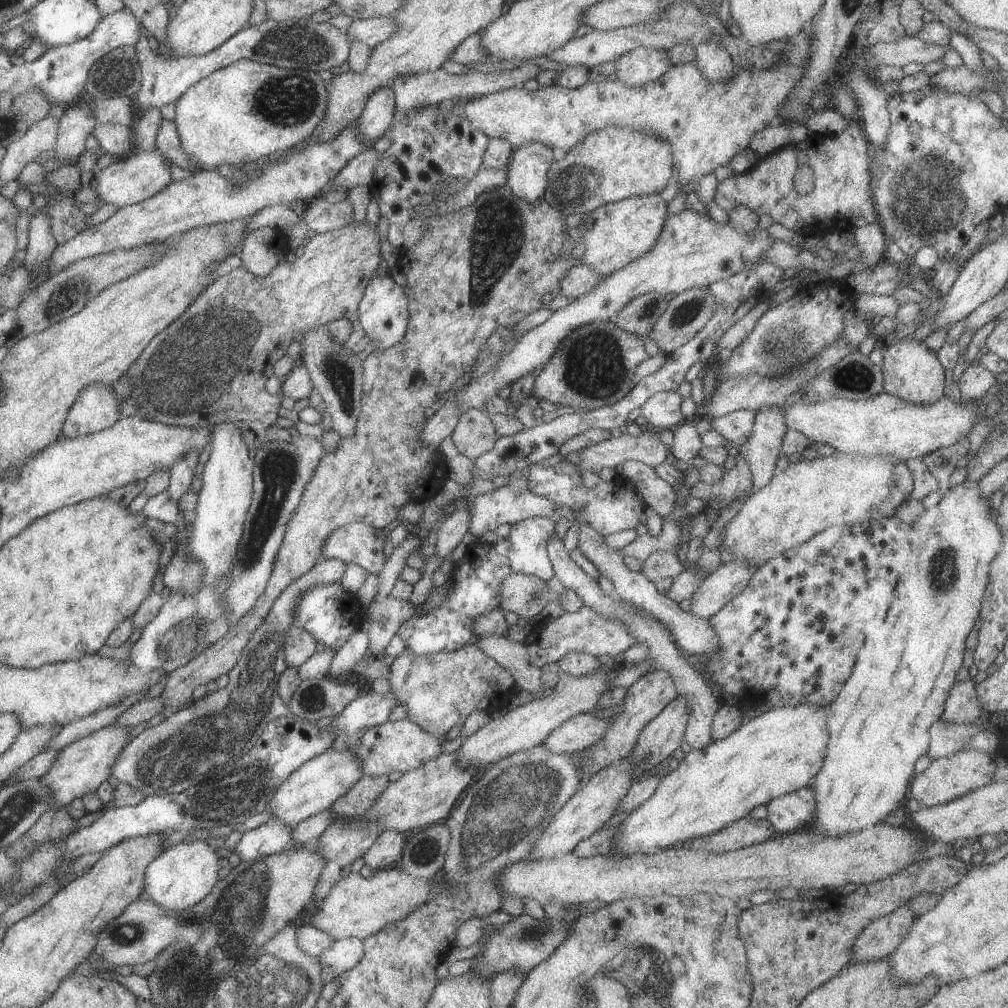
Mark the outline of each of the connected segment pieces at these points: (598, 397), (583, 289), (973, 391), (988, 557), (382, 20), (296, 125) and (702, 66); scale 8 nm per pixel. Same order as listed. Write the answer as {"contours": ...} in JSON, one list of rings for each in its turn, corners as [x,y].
{"contours":[[[[613,320],[591,322],[572,330],[556,347],[554,354],[536,373],[535,388],[532,394],[538,400],[548,400],[552,406],[570,406],[576,410],[591,411],[610,406],[622,400],[640,380],[635,373],[636,367],[648,358],[644,339],[621,329]]],[[[578,262],[560,281],[560,292],[564,296],[577,299],[592,292],[604,279],[603,275],[592,270],[588,265]]],[[[977,357],[957,379],[961,396],[966,400],[978,401],[982,399],[988,389],[995,384],[995,376],[980,362],[980,357]]],[[[966,479],[948,489],[936,506],[925,508],[911,525],[908,550],[886,618],[879,627],[866,632],[865,643],[856,655],[854,672],[830,705],[833,712],[827,724],[830,740],[824,766],[812,783],[817,811],[808,830],[829,837],[857,833],[884,823],[891,812],[905,806],[916,774],[915,762],[927,754],[929,728],[941,718],[956,674],[963,667],[966,637],[976,626],[991,562],[1002,550],[1001,528],[993,519],[988,500],[981,493],[979,481]]],[[[394,15],[374,17],[373,19],[356,19],[351,26],[344,30],[349,38],[349,42],[356,39],[366,42],[368,46],[374,48],[381,42],[387,41],[397,33],[400,24]]],[[[248,59],[210,73],[184,92],[176,102],[174,122],[184,150],[193,156],[201,170],[216,170],[220,165],[240,166],[278,154],[310,139],[326,114],[329,90],[325,80],[312,70],[284,69]]],[[[718,35],[697,44],[696,50],[694,62],[708,80],[727,81],[736,72],[731,54]]]]}

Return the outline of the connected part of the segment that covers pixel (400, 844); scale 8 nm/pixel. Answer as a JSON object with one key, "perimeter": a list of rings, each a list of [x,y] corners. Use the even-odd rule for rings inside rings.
{"perimeter":[[[386,829],[378,835],[376,842],[366,851],[363,856],[365,864],[378,869],[388,869],[398,864],[405,847],[405,834],[394,829]]]}

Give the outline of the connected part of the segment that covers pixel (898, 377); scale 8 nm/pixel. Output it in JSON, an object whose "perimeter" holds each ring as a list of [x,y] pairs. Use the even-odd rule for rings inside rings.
{"perimeter":[[[908,336],[903,339],[892,340],[883,351],[883,390],[896,395],[908,402],[919,404],[935,403],[946,393],[944,383],[945,368],[937,357],[937,353],[930,349],[924,341]]]}

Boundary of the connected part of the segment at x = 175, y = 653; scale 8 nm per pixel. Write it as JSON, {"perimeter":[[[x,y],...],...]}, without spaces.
{"perimeter":[[[220,422],[211,426],[212,451],[202,473],[203,487],[197,502],[197,517],[189,530],[189,559],[200,561],[205,568],[203,586],[192,597],[172,593],[160,612],[143,629],[131,648],[127,660],[142,672],[162,669],[167,674],[188,664],[212,643],[220,640],[232,623],[229,622],[221,598],[228,588],[229,572],[243,535],[243,526],[253,495],[255,460],[241,430],[234,423]]]}

